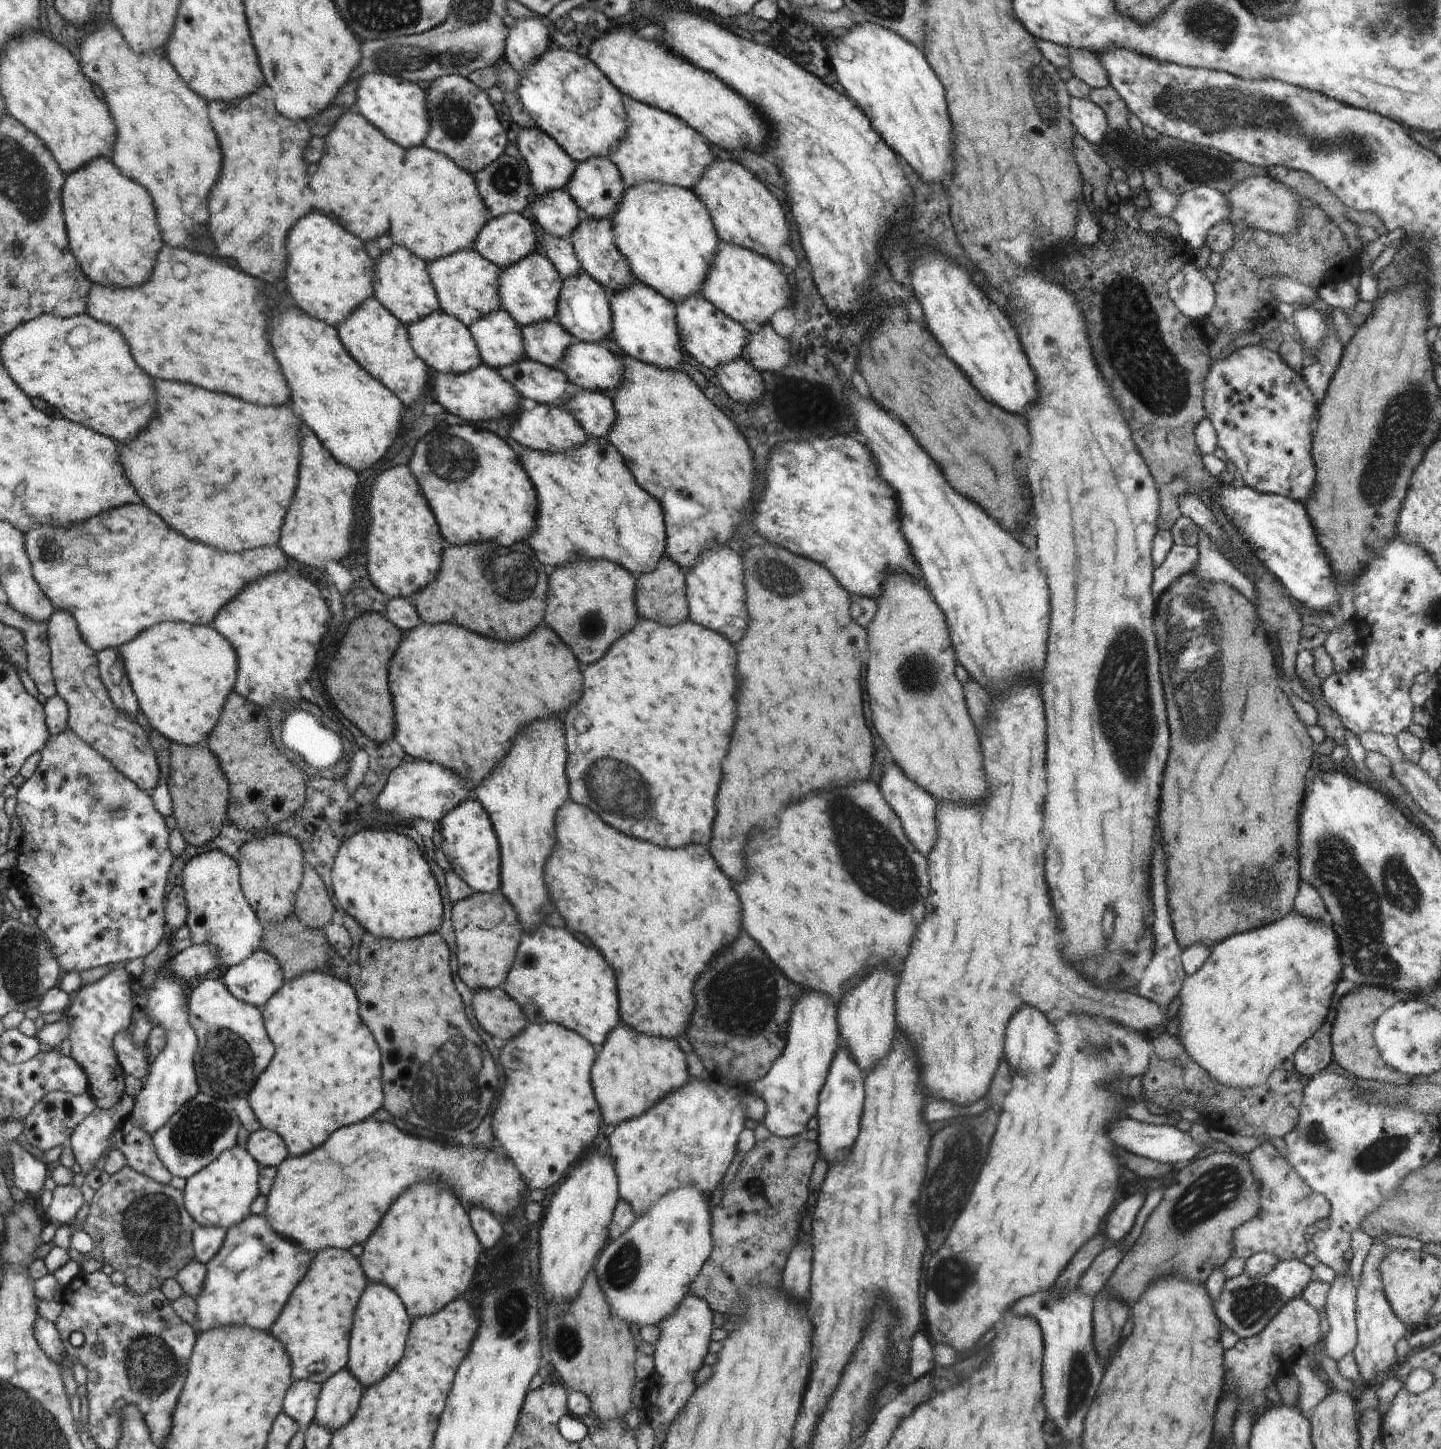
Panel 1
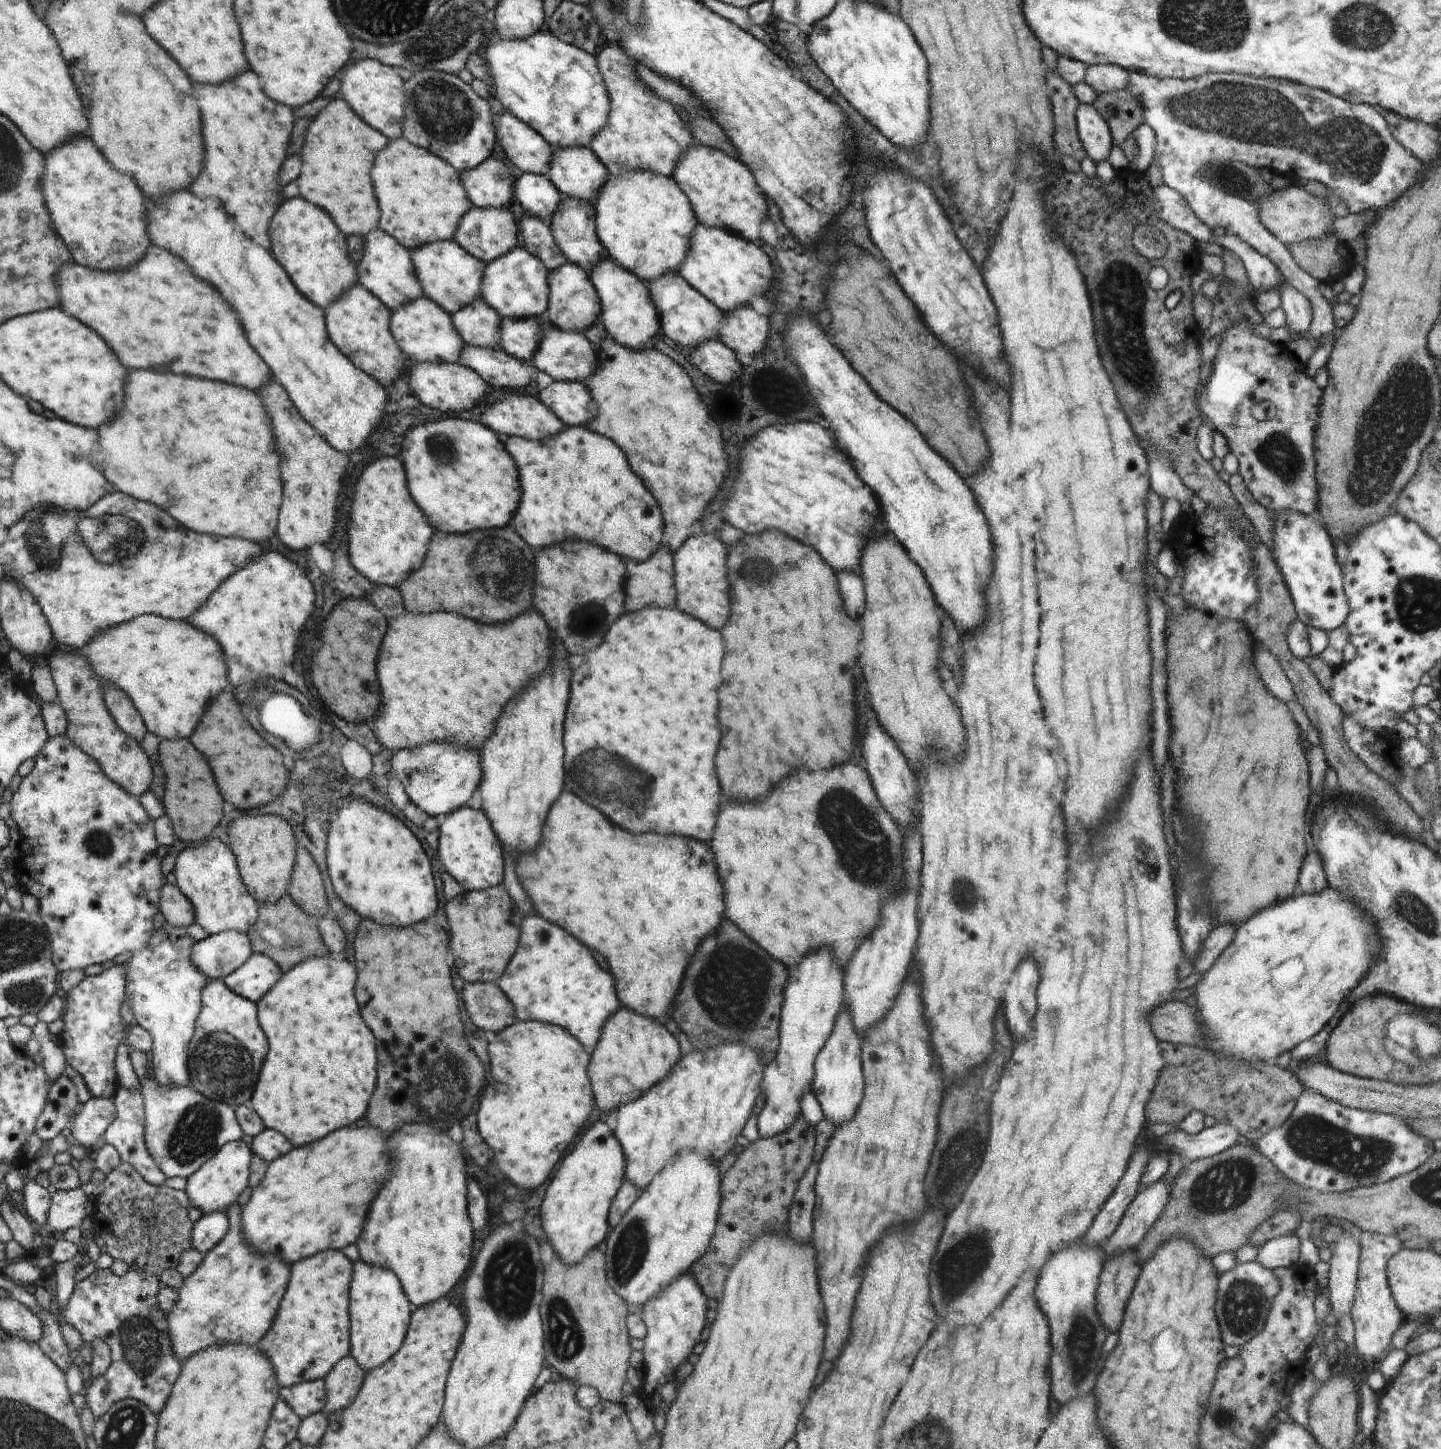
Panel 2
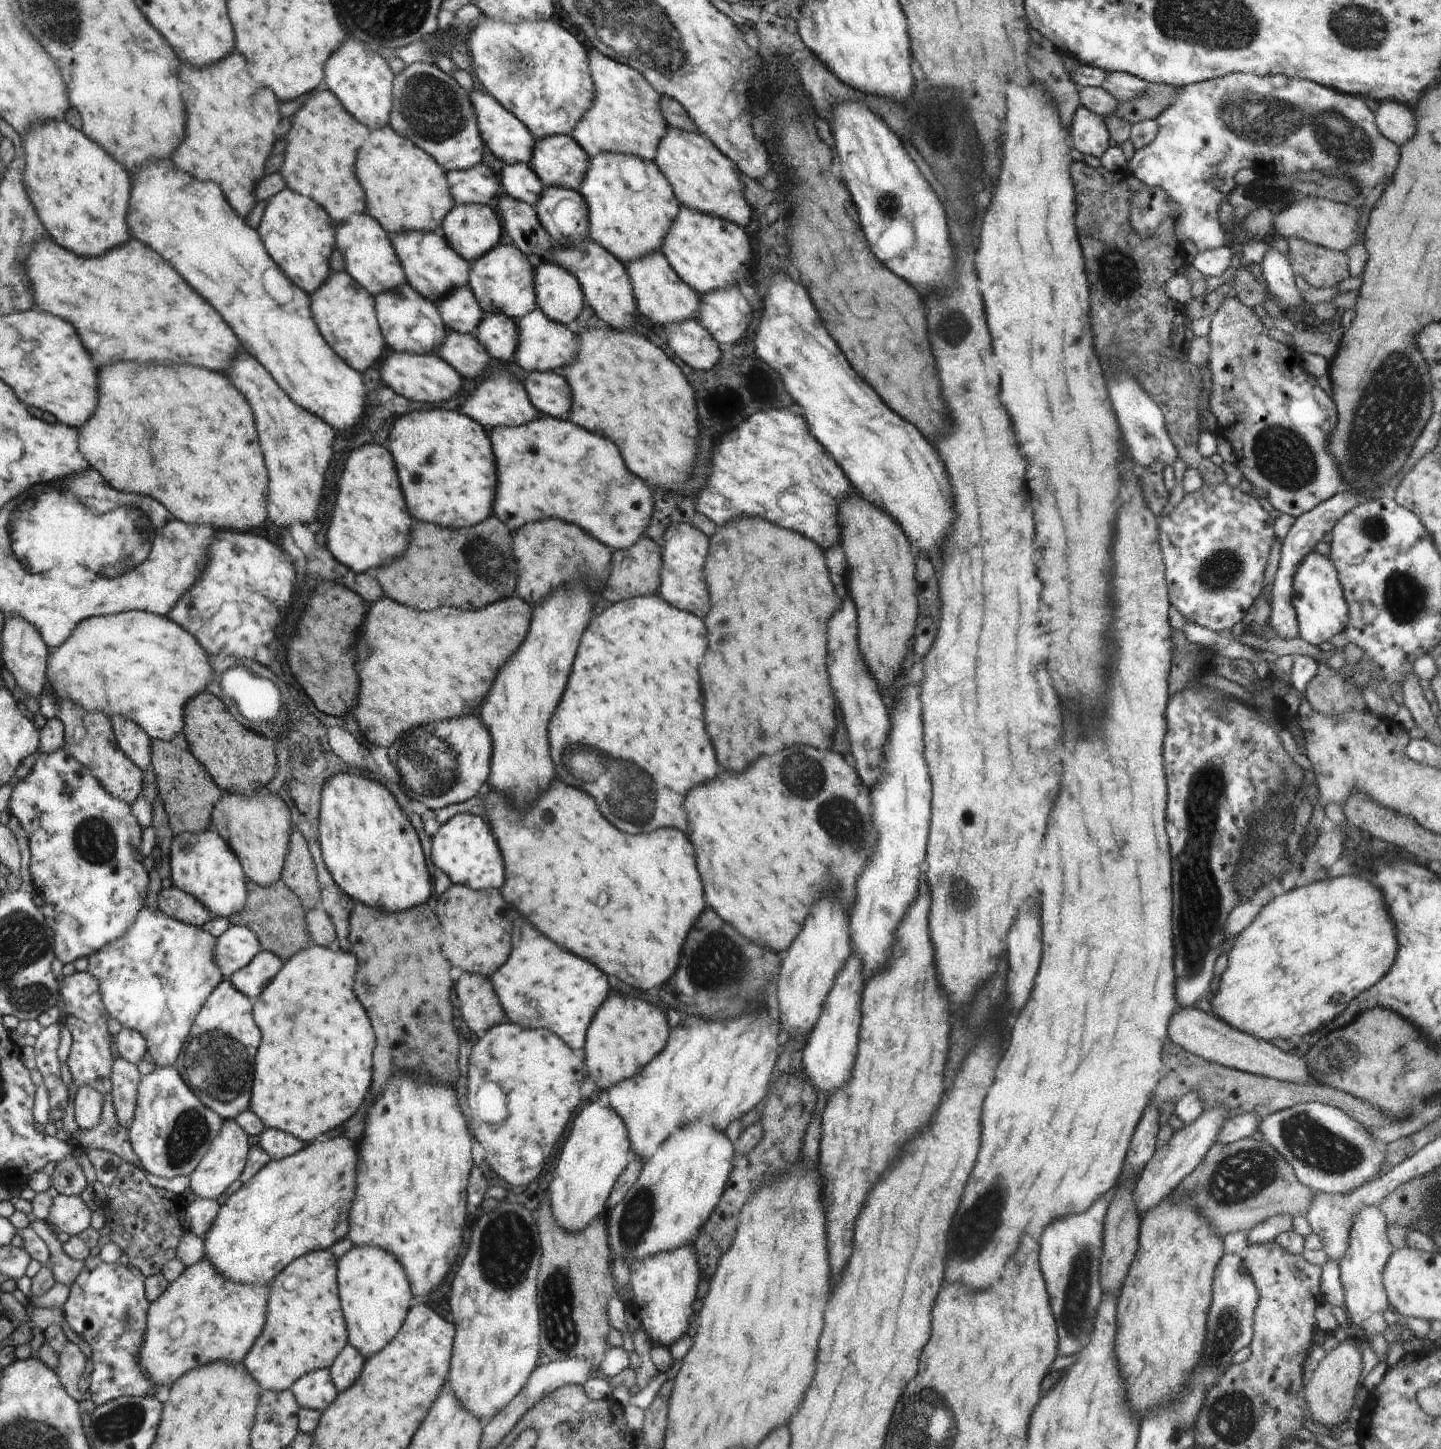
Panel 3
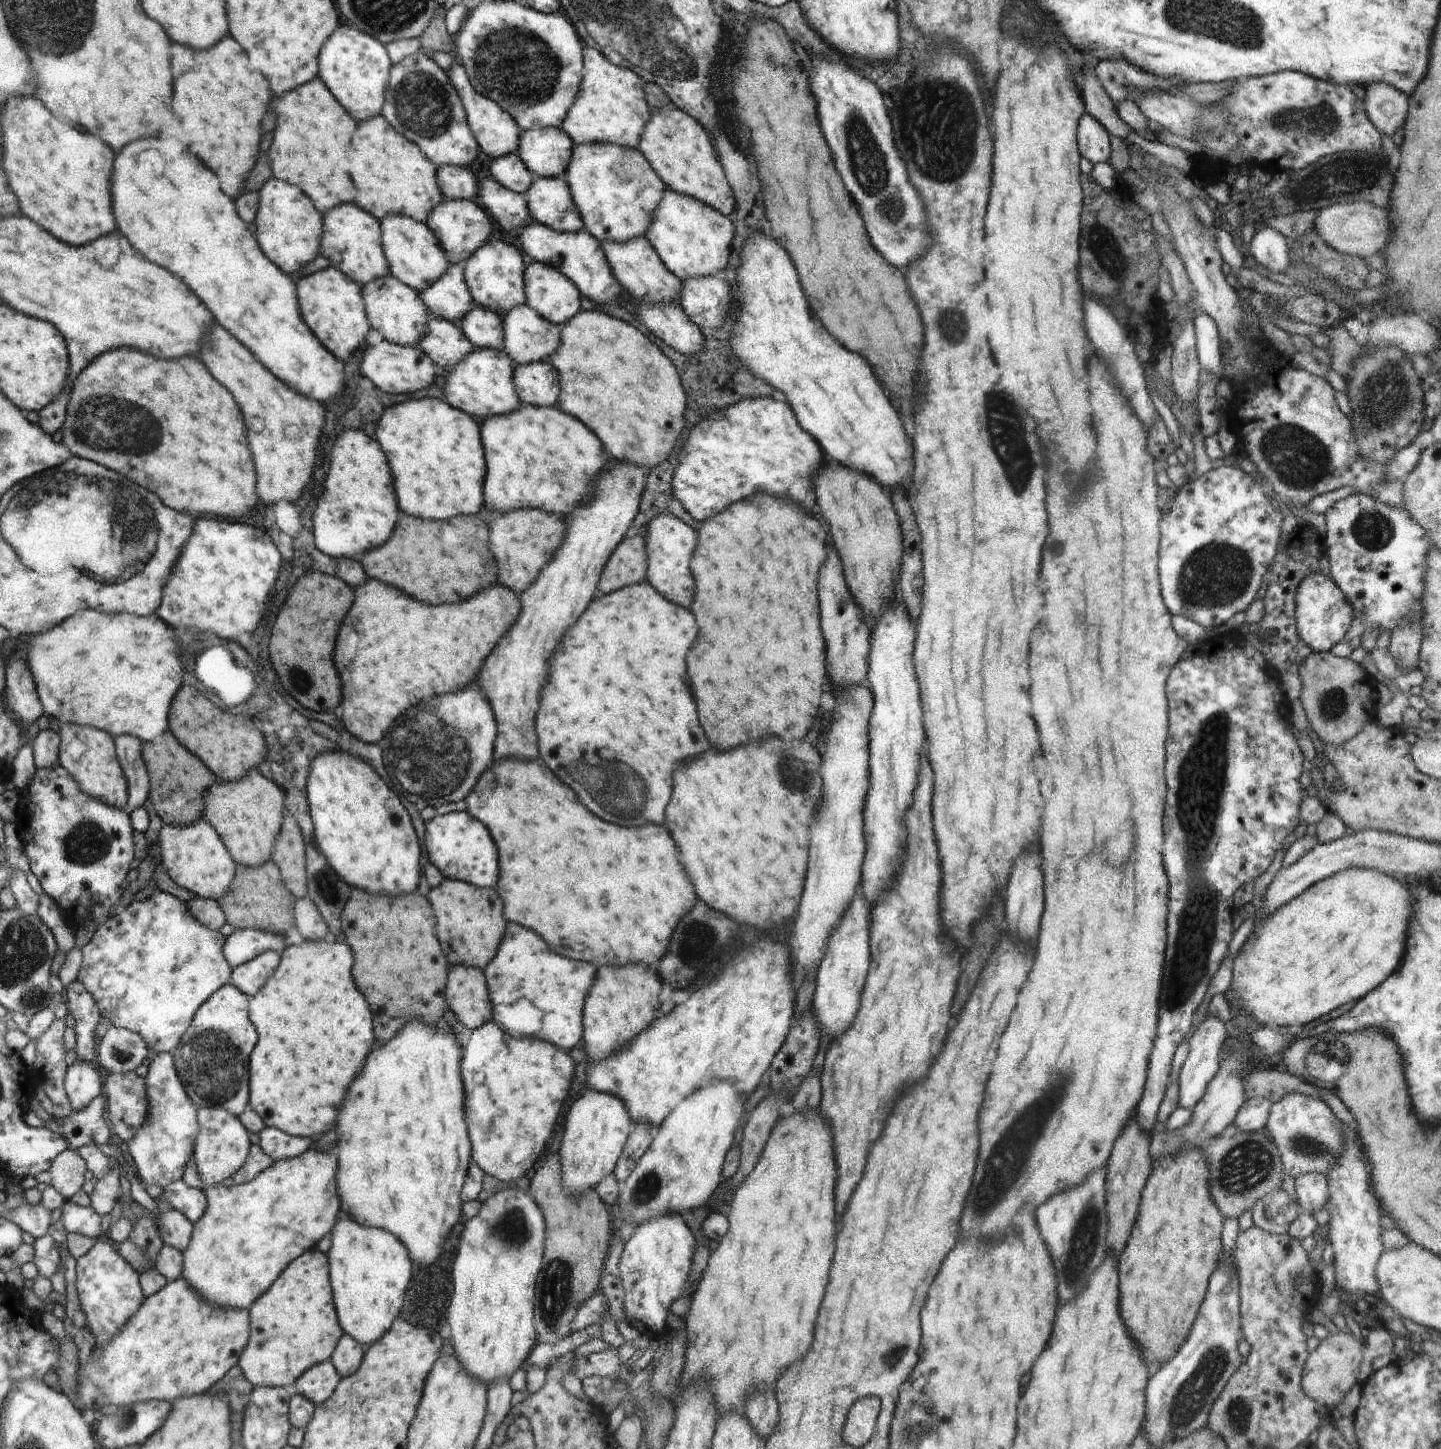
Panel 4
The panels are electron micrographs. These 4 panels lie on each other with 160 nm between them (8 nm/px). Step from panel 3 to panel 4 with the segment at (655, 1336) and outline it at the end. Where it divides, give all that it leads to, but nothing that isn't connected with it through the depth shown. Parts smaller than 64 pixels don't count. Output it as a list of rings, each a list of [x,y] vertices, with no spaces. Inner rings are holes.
[[[669,1213],[636,1227],[624,1245],[619,1273],[624,1288],[625,1320],[635,1328],[660,1332],[670,1316],[670,1304],[682,1296],[699,1244],[678,1213]]]

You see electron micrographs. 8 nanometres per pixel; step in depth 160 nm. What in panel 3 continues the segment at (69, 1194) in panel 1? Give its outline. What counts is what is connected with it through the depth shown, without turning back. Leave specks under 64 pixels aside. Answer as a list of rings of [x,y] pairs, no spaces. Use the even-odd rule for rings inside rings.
[[[58,1195],[53,1199],[50,1216],[47,1217],[61,1233],[71,1237],[80,1235],[91,1226],[93,1212],[79,1196]]]

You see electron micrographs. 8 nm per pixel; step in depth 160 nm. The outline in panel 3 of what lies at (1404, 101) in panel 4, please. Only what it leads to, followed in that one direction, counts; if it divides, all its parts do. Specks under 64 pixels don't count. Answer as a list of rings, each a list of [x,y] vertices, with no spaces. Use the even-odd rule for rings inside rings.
[[[1396,100],[1380,102],[1374,111],[1374,122],[1379,132],[1394,144],[1398,144],[1398,147],[1406,144],[1416,132],[1412,108]]]

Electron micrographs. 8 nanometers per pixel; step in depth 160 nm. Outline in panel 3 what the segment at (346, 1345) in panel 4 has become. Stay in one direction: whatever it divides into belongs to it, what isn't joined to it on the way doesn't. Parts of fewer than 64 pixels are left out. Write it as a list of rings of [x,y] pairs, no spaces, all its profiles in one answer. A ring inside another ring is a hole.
[[[348,1344],[343,1350],[344,1352],[340,1352],[330,1369],[335,1388],[337,1390],[340,1388],[340,1392],[348,1390],[356,1382],[356,1378],[360,1376],[360,1372],[363,1372],[366,1363],[366,1358],[354,1346]]]

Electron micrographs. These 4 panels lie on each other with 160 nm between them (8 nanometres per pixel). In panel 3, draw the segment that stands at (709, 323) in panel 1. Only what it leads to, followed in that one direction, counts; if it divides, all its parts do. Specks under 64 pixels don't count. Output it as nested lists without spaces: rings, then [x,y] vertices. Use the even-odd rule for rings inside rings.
[[[652,252],[642,256],[634,262],[622,262],[631,278],[632,288],[635,292],[636,306],[640,316],[644,320],[653,323],[658,329],[666,329],[670,324],[680,324],[686,320],[695,320],[700,308],[700,297],[688,287],[668,264],[667,258],[662,252]]]

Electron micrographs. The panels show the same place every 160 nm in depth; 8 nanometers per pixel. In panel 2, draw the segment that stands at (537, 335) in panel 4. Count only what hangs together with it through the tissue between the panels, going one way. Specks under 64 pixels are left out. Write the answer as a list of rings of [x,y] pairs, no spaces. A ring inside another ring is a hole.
[[[540,316],[540,320],[545,326],[545,336],[531,364],[533,364],[538,371],[542,370],[542,372],[546,372],[548,376],[552,376],[554,381],[580,381],[584,383],[594,374],[594,370],[596,370],[596,347],[582,333],[564,331],[563,329],[554,327],[547,320],[546,316]]]

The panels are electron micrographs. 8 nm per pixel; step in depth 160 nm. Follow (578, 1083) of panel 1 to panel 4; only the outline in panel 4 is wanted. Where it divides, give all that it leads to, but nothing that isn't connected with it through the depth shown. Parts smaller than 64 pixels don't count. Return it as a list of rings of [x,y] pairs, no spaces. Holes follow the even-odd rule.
[[[493,1019],[490,1022],[485,1022],[482,1027],[478,1027],[477,1029],[474,1029],[470,1032],[470,1036],[468,1039],[466,1039],[466,1042],[464,1044],[464,1064],[460,1064],[460,1068],[462,1068],[462,1072],[464,1072],[464,1092],[468,1092],[468,1132],[472,1132],[472,1152],[476,1152],[476,1164],[486,1172],[486,1174],[490,1174],[490,1176],[496,1176],[496,1178],[499,1178],[500,1180],[516,1180],[516,1178],[520,1178],[520,1176],[524,1176],[534,1164],[536,1164],[536,1160],[544,1154],[544,1150],[546,1150],[546,1140],[550,1138],[550,1134],[552,1134],[552,1128],[554,1128],[554,1124],[556,1124],[556,1116],[558,1116],[558,1112],[560,1112],[560,1106],[562,1106],[562,1102],[564,1102],[564,1098],[568,1096],[568,1090],[570,1090],[570,1084],[572,1084],[572,1078],[574,1078],[574,1062],[572,1062],[572,1058],[564,1052],[564,1050],[560,1050],[558,1046],[555,1044],[549,1043],[548,1041],[540,1040],[538,1037],[519,1037],[516,1038],[514,1035],[507,1032],[507,1030],[504,1030],[501,1026],[499,1026],[496,1021]],[[506,1098],[508,1098],[508,1112],[506,1112]],[[500,1110],[502,1110],[502,1114],[506,1112],[508,1114],[508,1126],[506,1126],[506,1114],[504,1116],[500,1116]],[[482,1114],[484,1116],[490,1116],[490,1118],[482,1118]],[[490,1120],[490,1122],[488,1122]],[[522,1142],[528,1142],[530,1144],[530,1148],[532,1148],[532,1154],[530,1154],[530,1158],[526,1158],[526,1160],[522,1160],[520,1164],[516,1164],[516,1162],[512,1162],[510,1158],[508,1158],[508,1152],[516,1152],[518,1148],[522,1148]]]

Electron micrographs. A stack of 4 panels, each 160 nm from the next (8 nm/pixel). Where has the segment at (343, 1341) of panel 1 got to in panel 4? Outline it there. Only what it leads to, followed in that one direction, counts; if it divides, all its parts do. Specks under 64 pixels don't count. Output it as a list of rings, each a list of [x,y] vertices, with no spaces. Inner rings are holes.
[[[318,1248],[304,1252],[249,1306],[251,1336],[238,1366],[254,1387],[291,1389],[311,1366],[330,1359],[344,1336],[328,1280],[326,1256]]]

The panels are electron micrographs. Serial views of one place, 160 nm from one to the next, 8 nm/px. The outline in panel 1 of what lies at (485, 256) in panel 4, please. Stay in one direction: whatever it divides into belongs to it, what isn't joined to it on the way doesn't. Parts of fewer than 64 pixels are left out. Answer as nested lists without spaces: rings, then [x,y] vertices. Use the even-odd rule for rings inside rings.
[[[542,253],[527,256],[520,263],[501,268],[499,288],[502,309],[520,326],[555,320],[564,277],[555,264]]]

